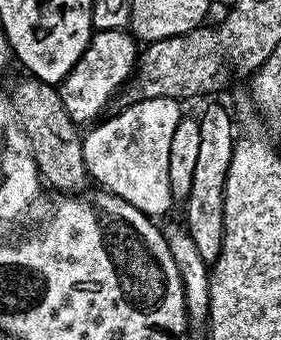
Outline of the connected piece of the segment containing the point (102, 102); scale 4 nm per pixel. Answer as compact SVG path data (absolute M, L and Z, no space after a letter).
M122 28L92 31L91 41L85 46L81 58L77 58L73 70L69 70L63 83L58 85L61 102L65 102L69 118L73 118L80 126L98 121L108 111L107 104L109 108L115 97L119 95L120 88L131 79L136 67L137 41L130 31Z

